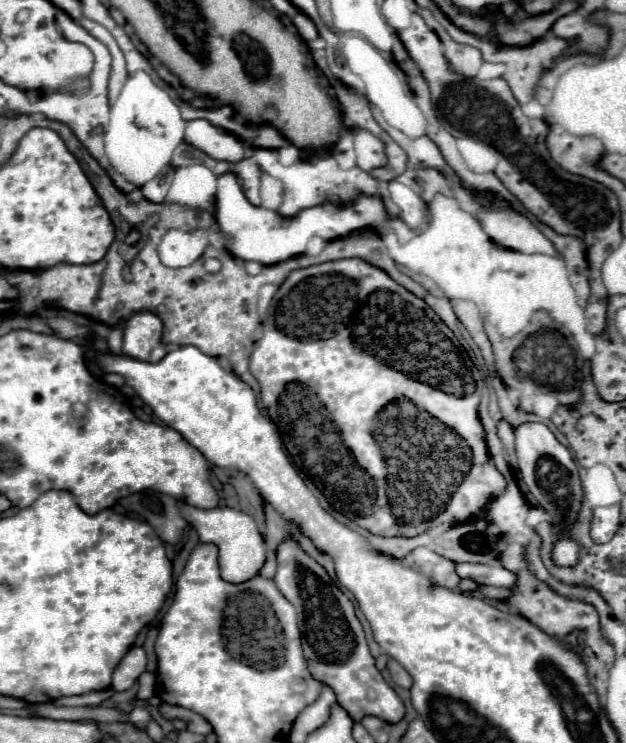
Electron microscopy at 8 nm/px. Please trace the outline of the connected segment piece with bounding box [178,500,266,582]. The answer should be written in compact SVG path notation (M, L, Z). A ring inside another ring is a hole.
M180 502L180 514L184 516L186 522L190 522L198 536L200 542L214 542L220 548L220 568L222 568L222 578L228 582L244 582L252 576L256 576L266 560L266 550L264 550L264 540L256 528L256 522L252 516L234 510L234 508L212 508L212 510L200 510L196 506L188 506L186 502Z

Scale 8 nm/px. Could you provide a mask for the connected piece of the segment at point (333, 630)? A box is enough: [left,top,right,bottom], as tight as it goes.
[274,538,404,724]

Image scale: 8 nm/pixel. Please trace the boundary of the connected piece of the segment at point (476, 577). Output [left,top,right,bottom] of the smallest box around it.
[456,562,516,588]

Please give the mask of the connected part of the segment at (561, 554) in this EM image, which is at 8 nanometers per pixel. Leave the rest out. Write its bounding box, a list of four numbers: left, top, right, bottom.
[554,538,580,566]

